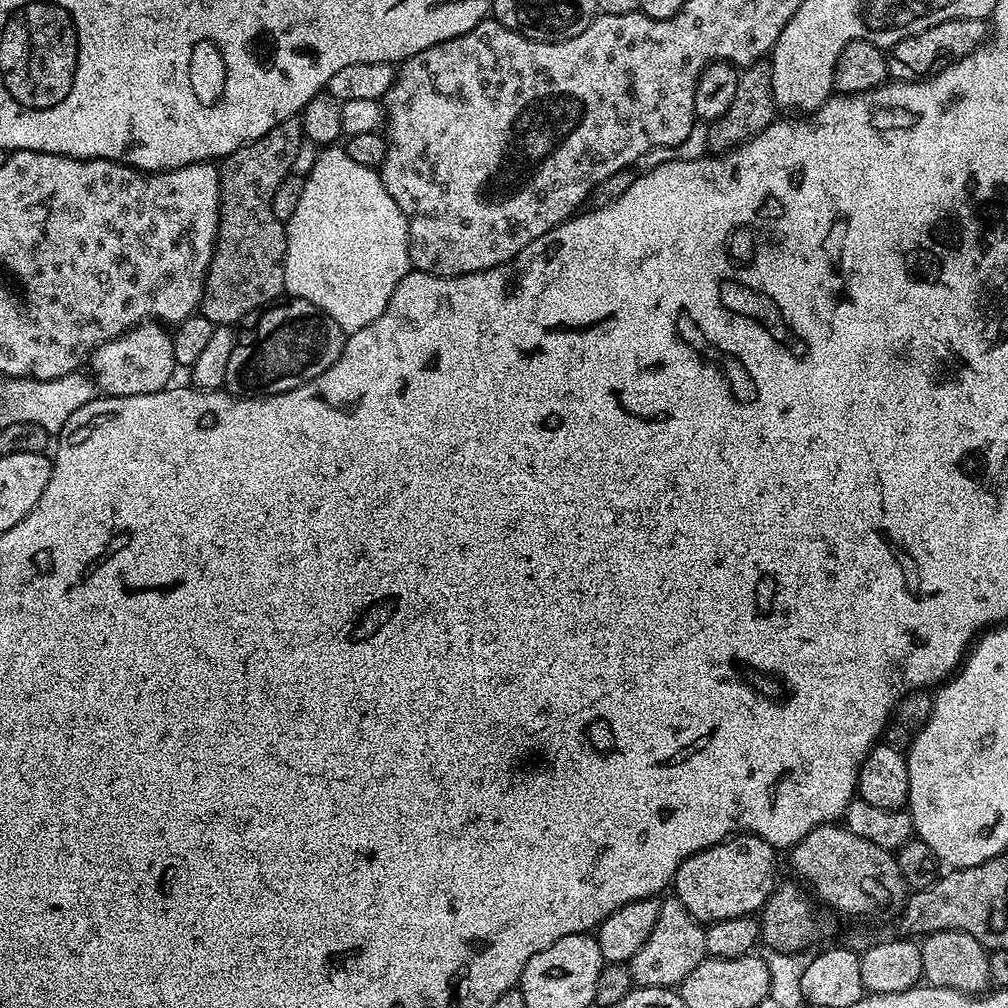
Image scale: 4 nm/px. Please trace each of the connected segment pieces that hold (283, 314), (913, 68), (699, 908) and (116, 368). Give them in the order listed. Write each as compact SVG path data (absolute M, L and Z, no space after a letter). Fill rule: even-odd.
M297 296L281 298L244 317L234 354L226 365L224 388L245 398L273 396L318 378L342 354L345 332L318 306Z
M966 18L938 22L938 26L930 26L930 30L922 30L918 34L902 38L902 42L890 49L887 53L888 76L892 80L922 80L934 76L961 60L963 56L969 56L989 35L990 24L987 19Z
M751 834L729 836L722 843L680 863L674 881L675 899L680 900L688 913L705 926L726 918L759 913L778 884L776 856L777 849L762 838Z
M163 323L136 324L128 332L100 344L90 357L90 375L99 391L106 396L133 396L161 392L173 383L172 371L178 365L174 358L172 333Z

